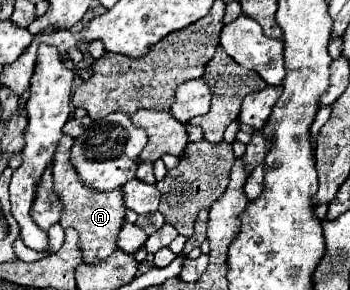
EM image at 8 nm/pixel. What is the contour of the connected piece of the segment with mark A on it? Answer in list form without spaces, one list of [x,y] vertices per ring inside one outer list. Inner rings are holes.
[[[65,135],[57,147],[55,161],[53,161],[53,179],[57,187],[57,195],[61,195],[61,201],[65,203],[65,217],[61,217],[61,227],[73,227],[79,231],[79,245],[83,251],[85,263],[95,263],[97,259],[105,261],[115,249],[117,249],[117,237],[121,231],[121,225],[125,223],[125,201],[121,187],[113,191],[95,191],[93,187],[87,187],[79,177],[71,163],[71,147],[75,145],[75,139]]]

